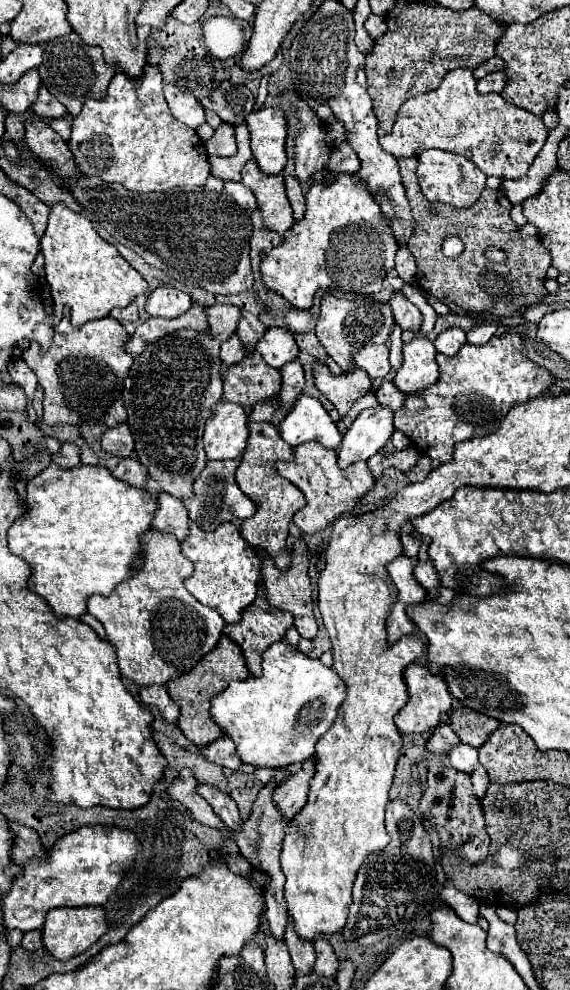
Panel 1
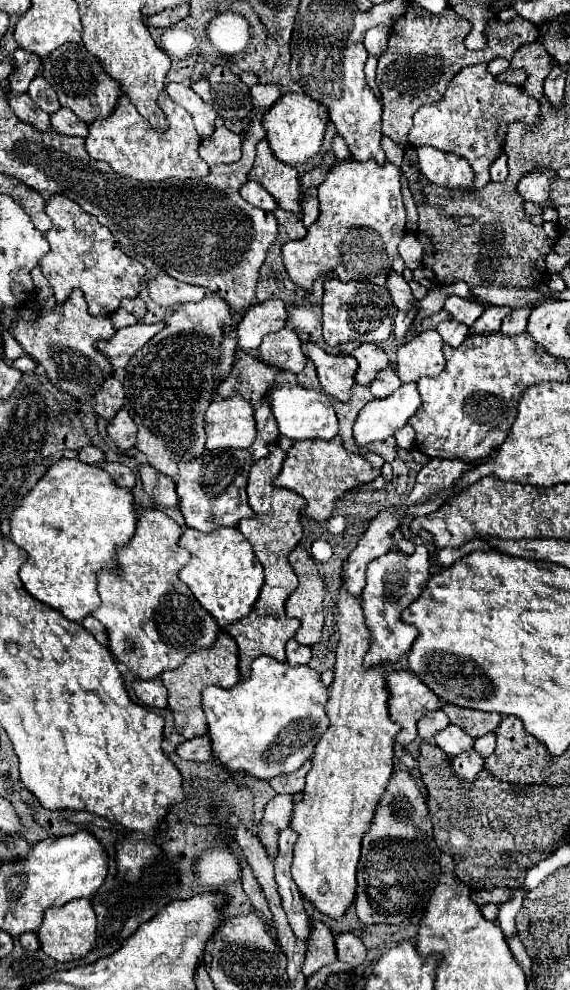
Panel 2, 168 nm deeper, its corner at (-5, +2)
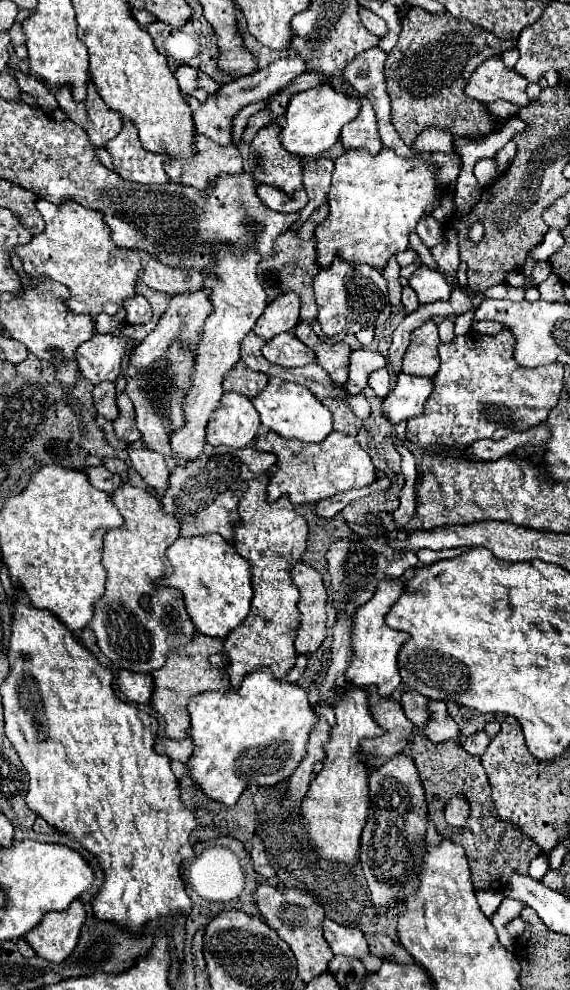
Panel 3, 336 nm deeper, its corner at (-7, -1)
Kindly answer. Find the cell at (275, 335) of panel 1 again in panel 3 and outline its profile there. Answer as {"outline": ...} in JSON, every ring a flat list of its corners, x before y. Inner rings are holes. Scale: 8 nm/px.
{"outline":[[281,332,267,340,267,344,261,348,263,356,277,366,283,368,297,368,307,366,315,360,315,352,309,350,293,332]]}

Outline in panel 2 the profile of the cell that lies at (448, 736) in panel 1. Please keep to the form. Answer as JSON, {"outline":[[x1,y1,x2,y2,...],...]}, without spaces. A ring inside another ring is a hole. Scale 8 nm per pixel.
{"outline":[[441,709,429,711,429,713,425,713,425,715,419,719,419,723,417,723,417,733,419,733,421,739,431,739,437,731,445,729,447,725,449,725,449,717,447,717]]}

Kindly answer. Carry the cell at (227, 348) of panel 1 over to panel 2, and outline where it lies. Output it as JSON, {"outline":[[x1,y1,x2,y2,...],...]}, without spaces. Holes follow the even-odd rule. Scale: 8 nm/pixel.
{"outline":[[267,299,263,303,255,303,249,311,245,311,241,323,237,325,239,349,253,351,261,345,261,339,267,333,279,331,285,327,287,311,281,299]]}

